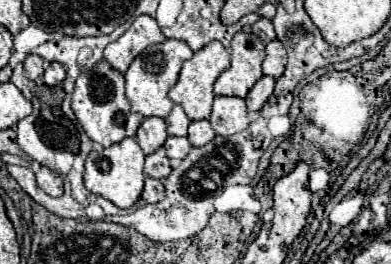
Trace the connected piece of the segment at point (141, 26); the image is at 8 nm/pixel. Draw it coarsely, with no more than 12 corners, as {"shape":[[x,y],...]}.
{"shape":[[139,16],[103,58],[125,74],[129,64],[165,36],[151,16]]}

